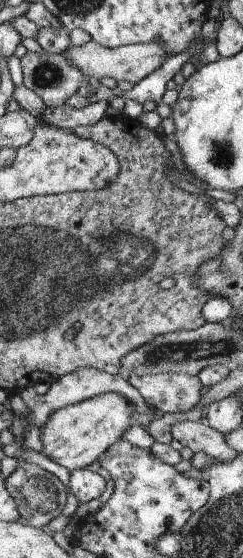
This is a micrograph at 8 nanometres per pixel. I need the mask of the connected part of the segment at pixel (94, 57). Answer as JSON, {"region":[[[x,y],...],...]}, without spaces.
{"region":[[[91,40],[81,47],[68,47],[62,55],[64,55],[64,59],[68,63],[72,63],[74,67],[78,67],[89,78],[94,77],[97,80],[101,80],[104,77],[108,77],[108,79],[115,79],[116,82],[126,81],[132,84],[136,84],[147,76],[151,76],[152,71],[158,69],[166,61],[166,49],[164,49],[164,45],[160,45],[156,41],[110,49],[102,47],[100,43]]]}

